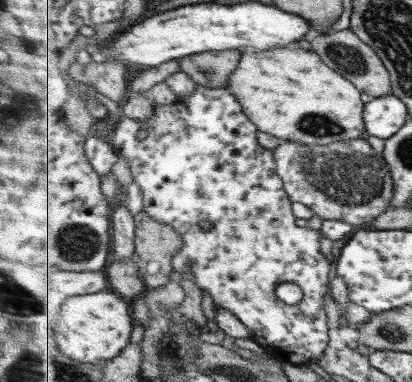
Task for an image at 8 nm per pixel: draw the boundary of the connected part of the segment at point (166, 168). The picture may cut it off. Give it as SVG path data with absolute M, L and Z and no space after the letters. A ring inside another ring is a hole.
M198 85L191 96L178 98L173 104L155 104L154 107L155 112L149 122L139 122L139 120L130 120L122 117L122 121L113 130L109 142L114 146L118 156L125 156L129 160L134 182L140 186L140 190L142 191L143 210L157 222L172 226L183 237L183 246L172 260L174 271L177 271L179 274L192 273L193 282L210 294L213 304L224 307L242 321L250 331L252 339L263 346L268 354L282 361L286 360L289 354L299 354L299 356L303 356L302 364L312 362L319 364L321 357L330 343L330 324L328 323L328 312L326 311L326 296L331 292L331 288L329 288L331 264L321 254L321 240L319 240L317 232L320 231L321 236L331 241L336 241L340 238L343 240L343 238L347 237L347 234L353 232L353 225L347 224L342 220L322 219L320 228L318 230L311 230L307 226L299 228L295 224L293 202L291 202L289 193L285 190L284 180L277 172L274 152L268 148L265 149L260 143L257 126L243 114L243 106L237 102L237 98L231 94L230 90L225 90L225 88L207 88L206 86ZM201 222L209 222L209 228L203 228ZM282 282L295 282L302 287L304 297L299 304L290 305L280 299L276 290Z

